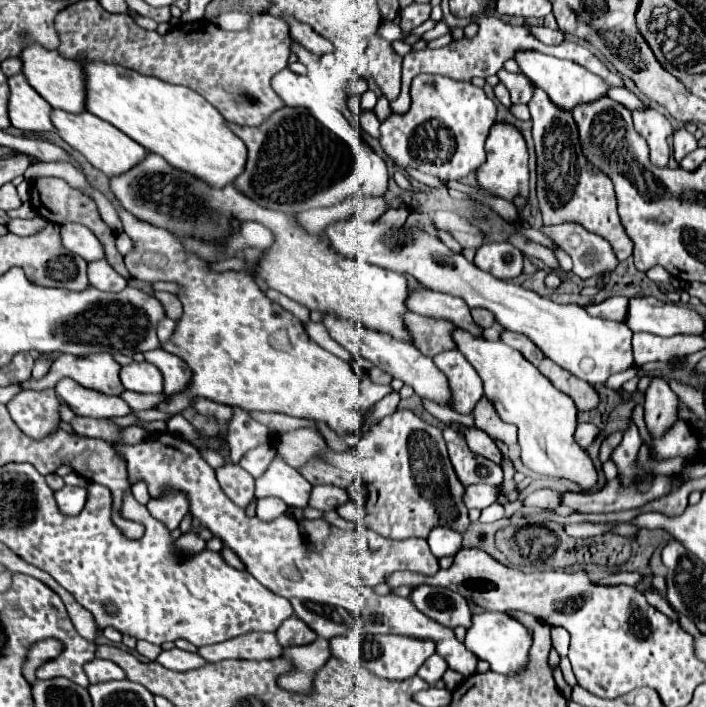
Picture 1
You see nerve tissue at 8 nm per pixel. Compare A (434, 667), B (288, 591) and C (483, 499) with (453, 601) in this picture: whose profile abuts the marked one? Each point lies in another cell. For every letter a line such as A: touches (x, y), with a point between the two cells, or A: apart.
A: apart
B: touches (427, 616)
C: apart

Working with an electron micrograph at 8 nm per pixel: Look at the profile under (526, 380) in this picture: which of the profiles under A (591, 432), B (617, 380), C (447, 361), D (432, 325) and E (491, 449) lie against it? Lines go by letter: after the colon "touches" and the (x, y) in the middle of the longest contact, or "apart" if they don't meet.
A: touches (575, 438)
B: apart
C: touches (473, 369)
D: touches (453, 339)
E: apart

